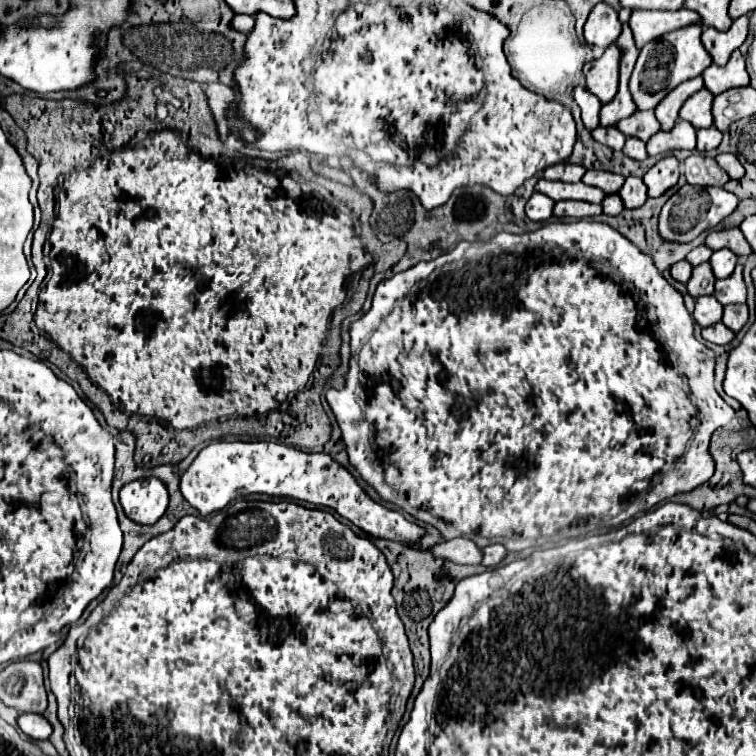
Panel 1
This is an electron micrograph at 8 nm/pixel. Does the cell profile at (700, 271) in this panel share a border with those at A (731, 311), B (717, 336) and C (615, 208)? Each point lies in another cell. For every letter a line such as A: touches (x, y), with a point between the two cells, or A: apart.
A: apart
B: apart
C: apart

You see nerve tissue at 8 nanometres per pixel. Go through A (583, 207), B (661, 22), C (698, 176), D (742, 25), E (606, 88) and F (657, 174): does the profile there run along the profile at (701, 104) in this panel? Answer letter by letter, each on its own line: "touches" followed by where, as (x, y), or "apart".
A: apart
B: apart
C: apart
D: apart
E: apart
F: apart

